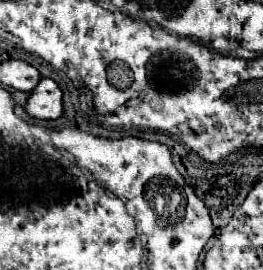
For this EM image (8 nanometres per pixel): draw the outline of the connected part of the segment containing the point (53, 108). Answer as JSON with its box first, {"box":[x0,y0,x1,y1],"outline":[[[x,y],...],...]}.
{"box":[27,78,63,120],"outline":[[[43,78],[31,92],[27,112],[39,120],[55,120],[63,114],[63,92],[55,80]]]}

